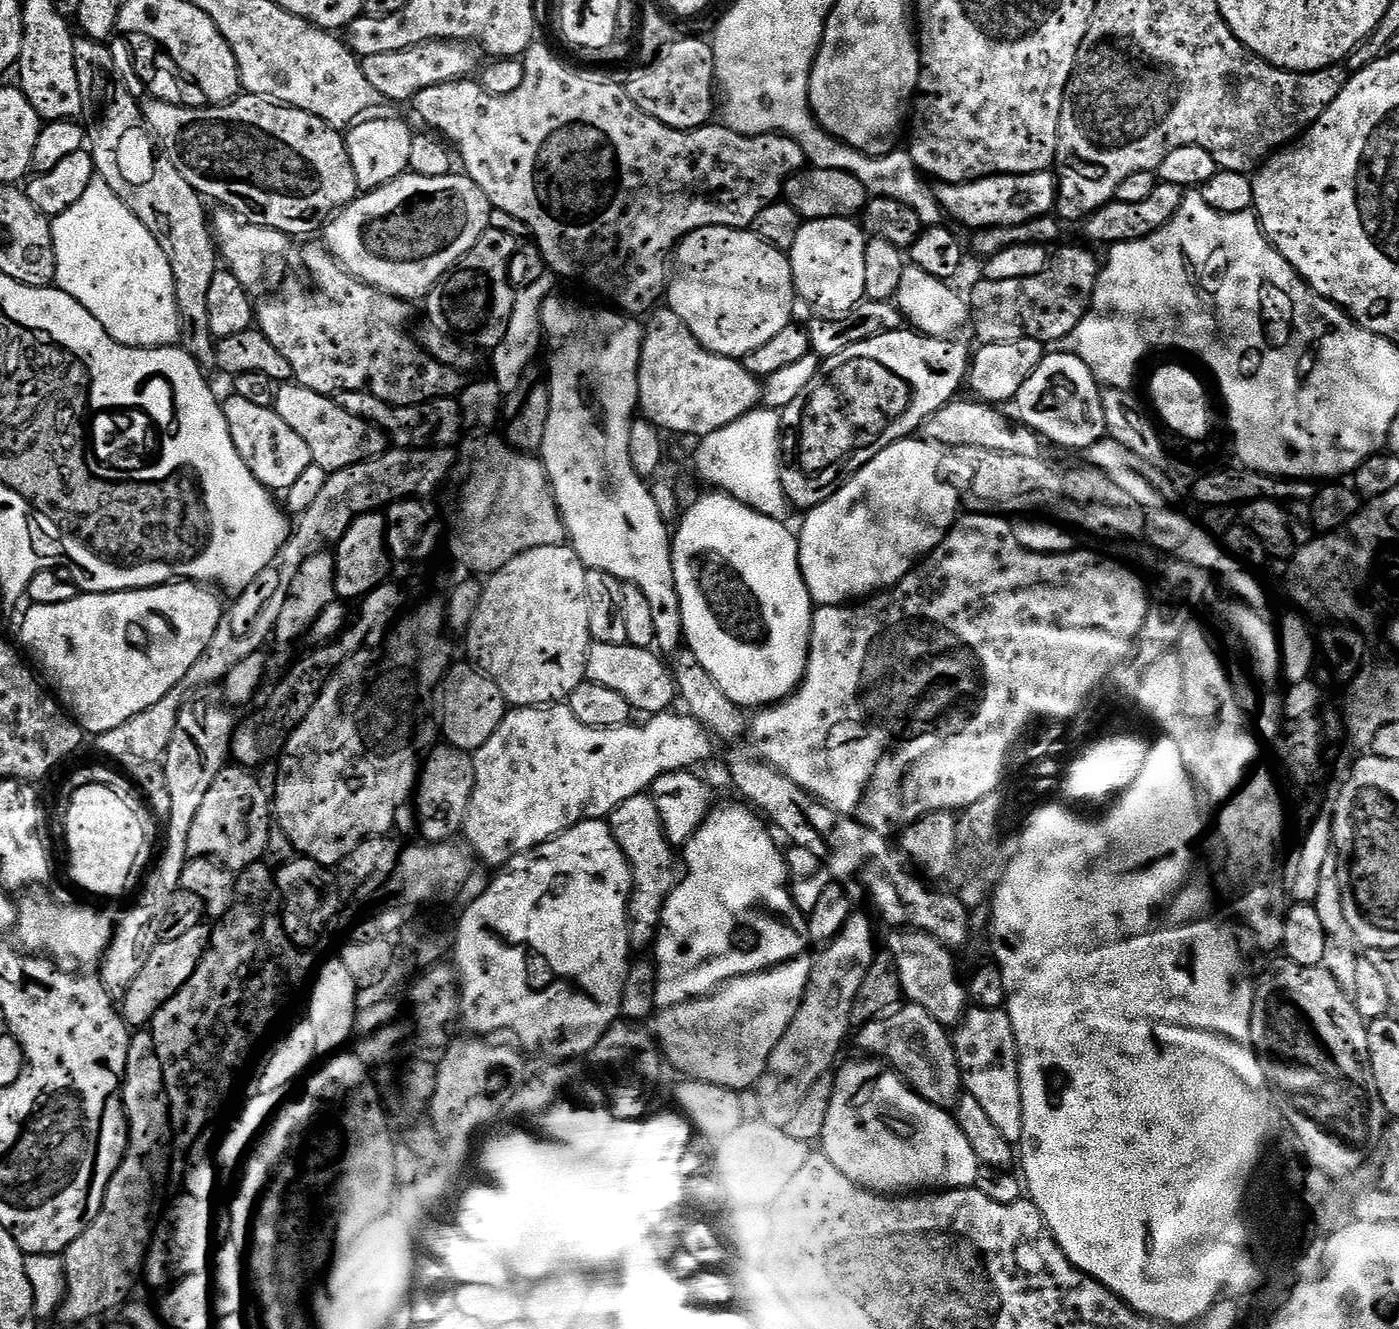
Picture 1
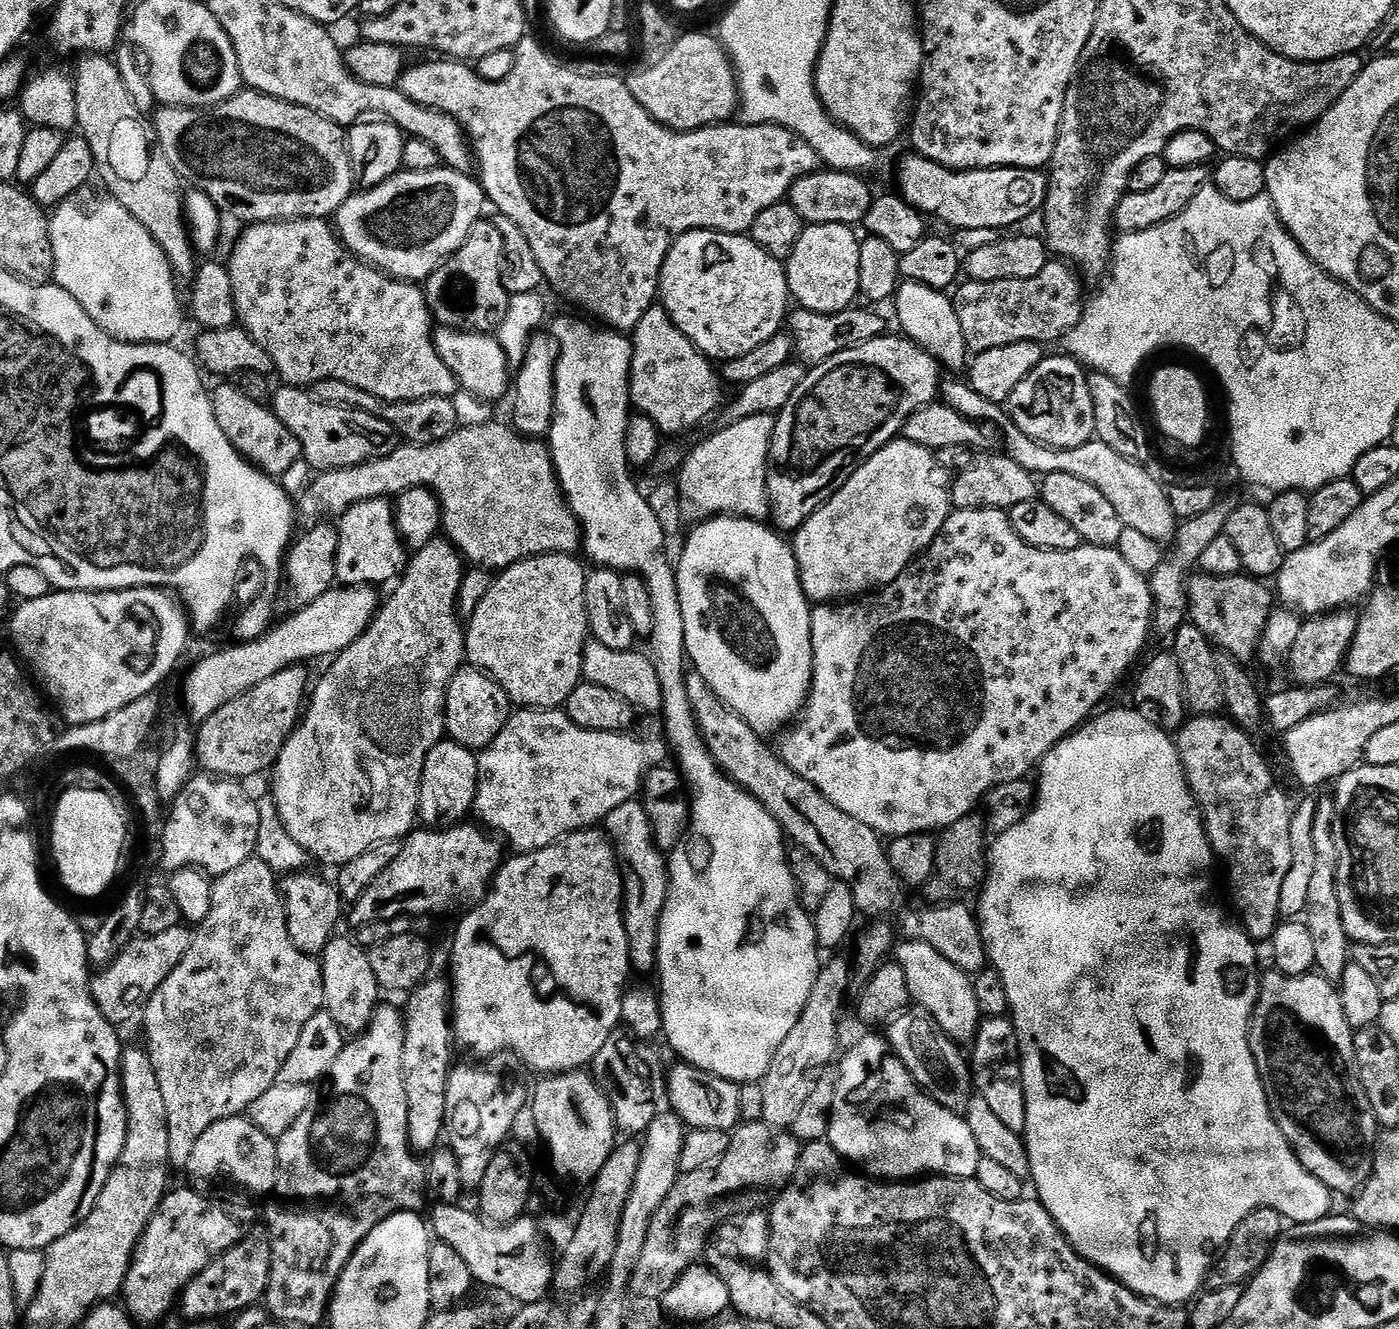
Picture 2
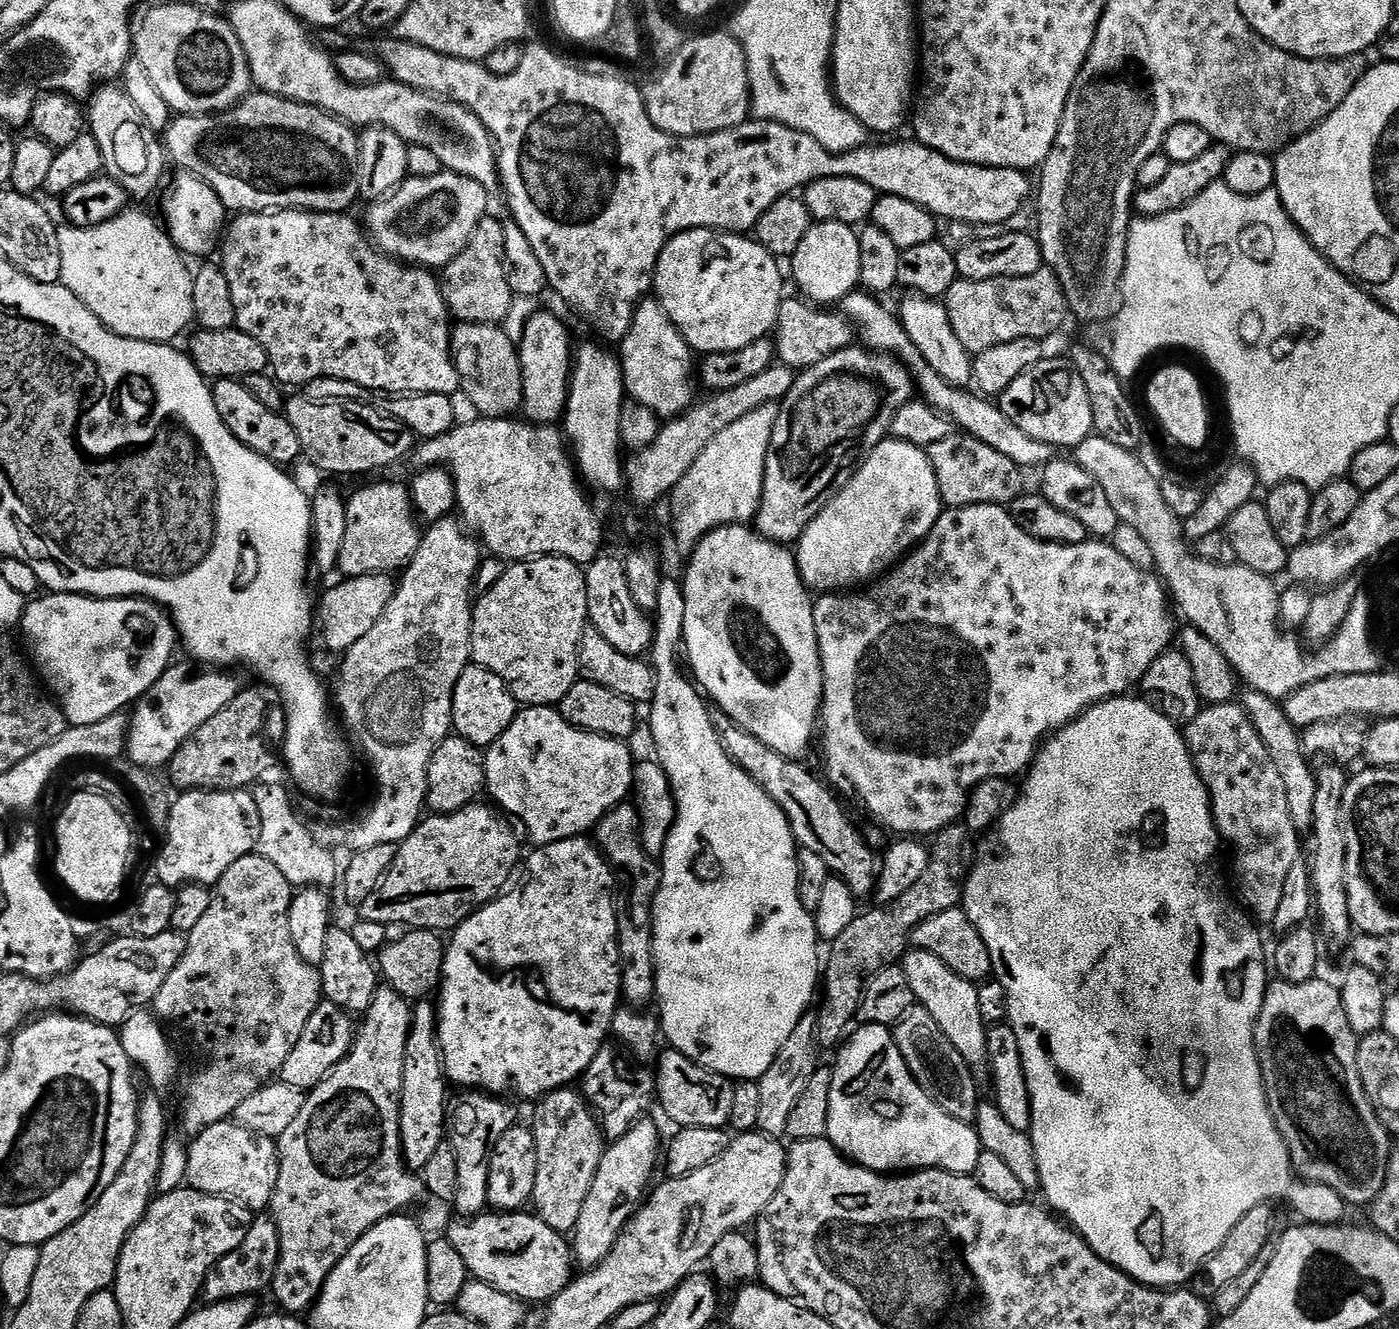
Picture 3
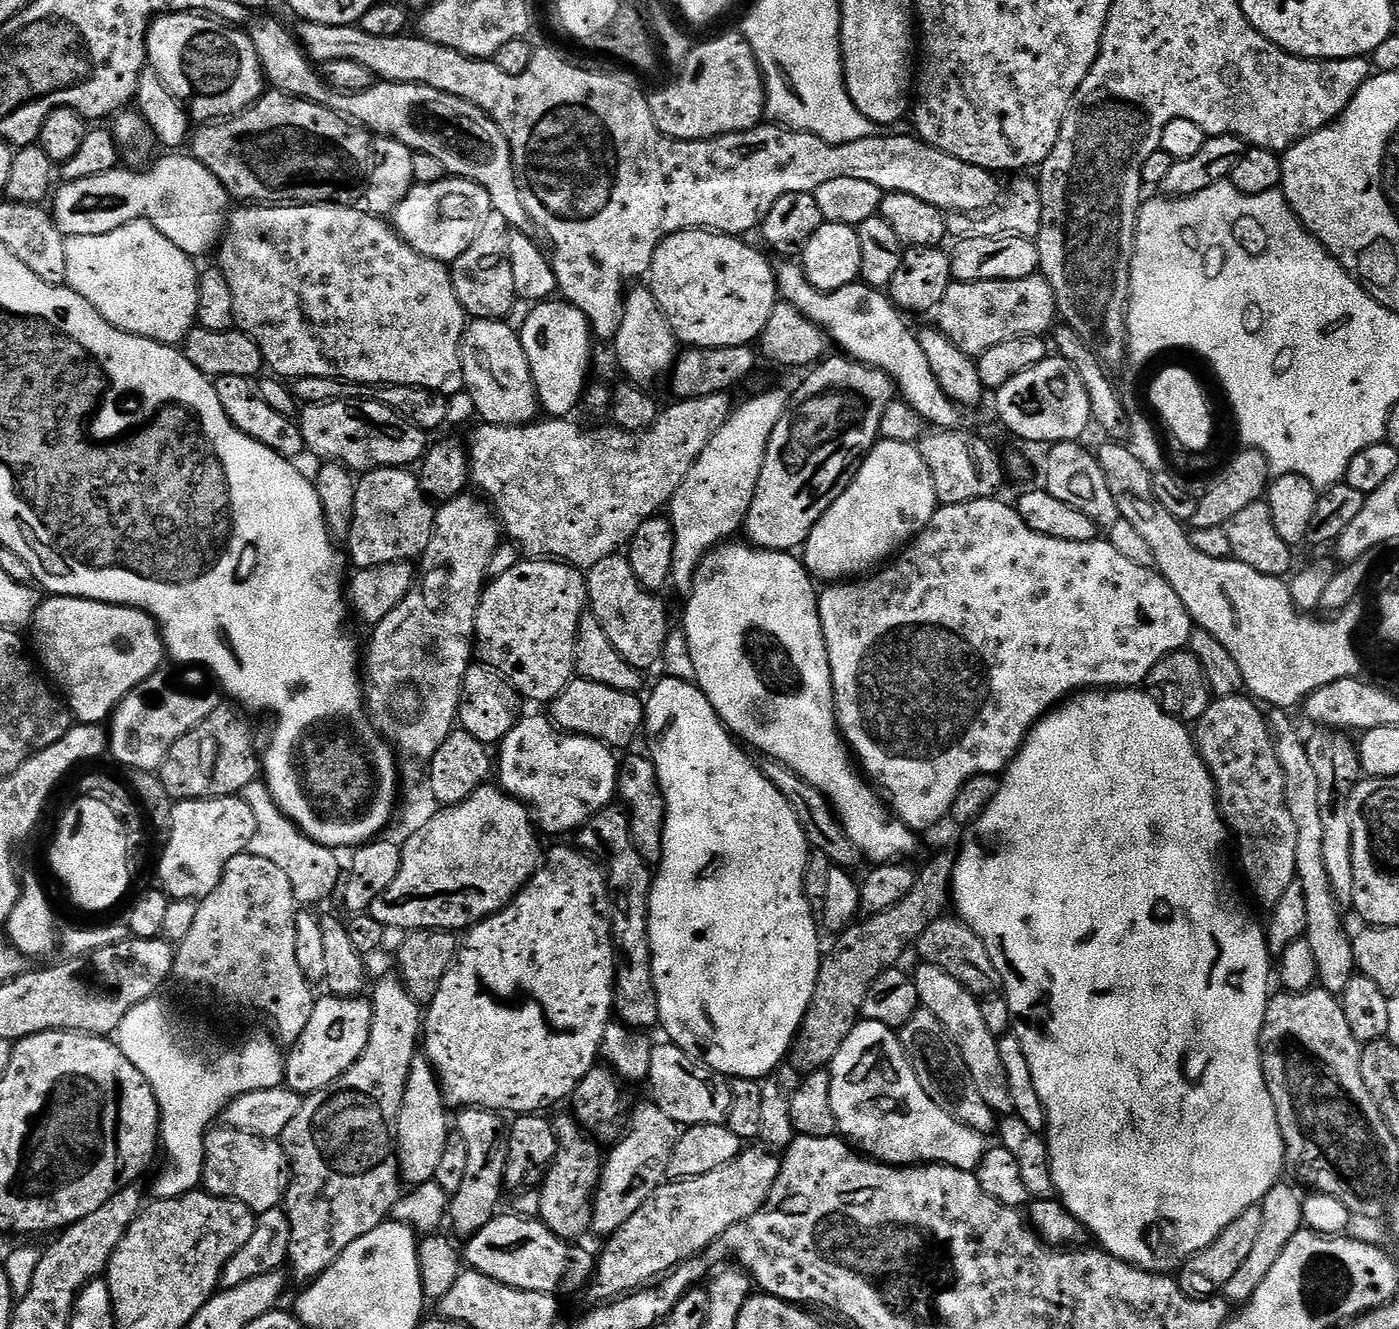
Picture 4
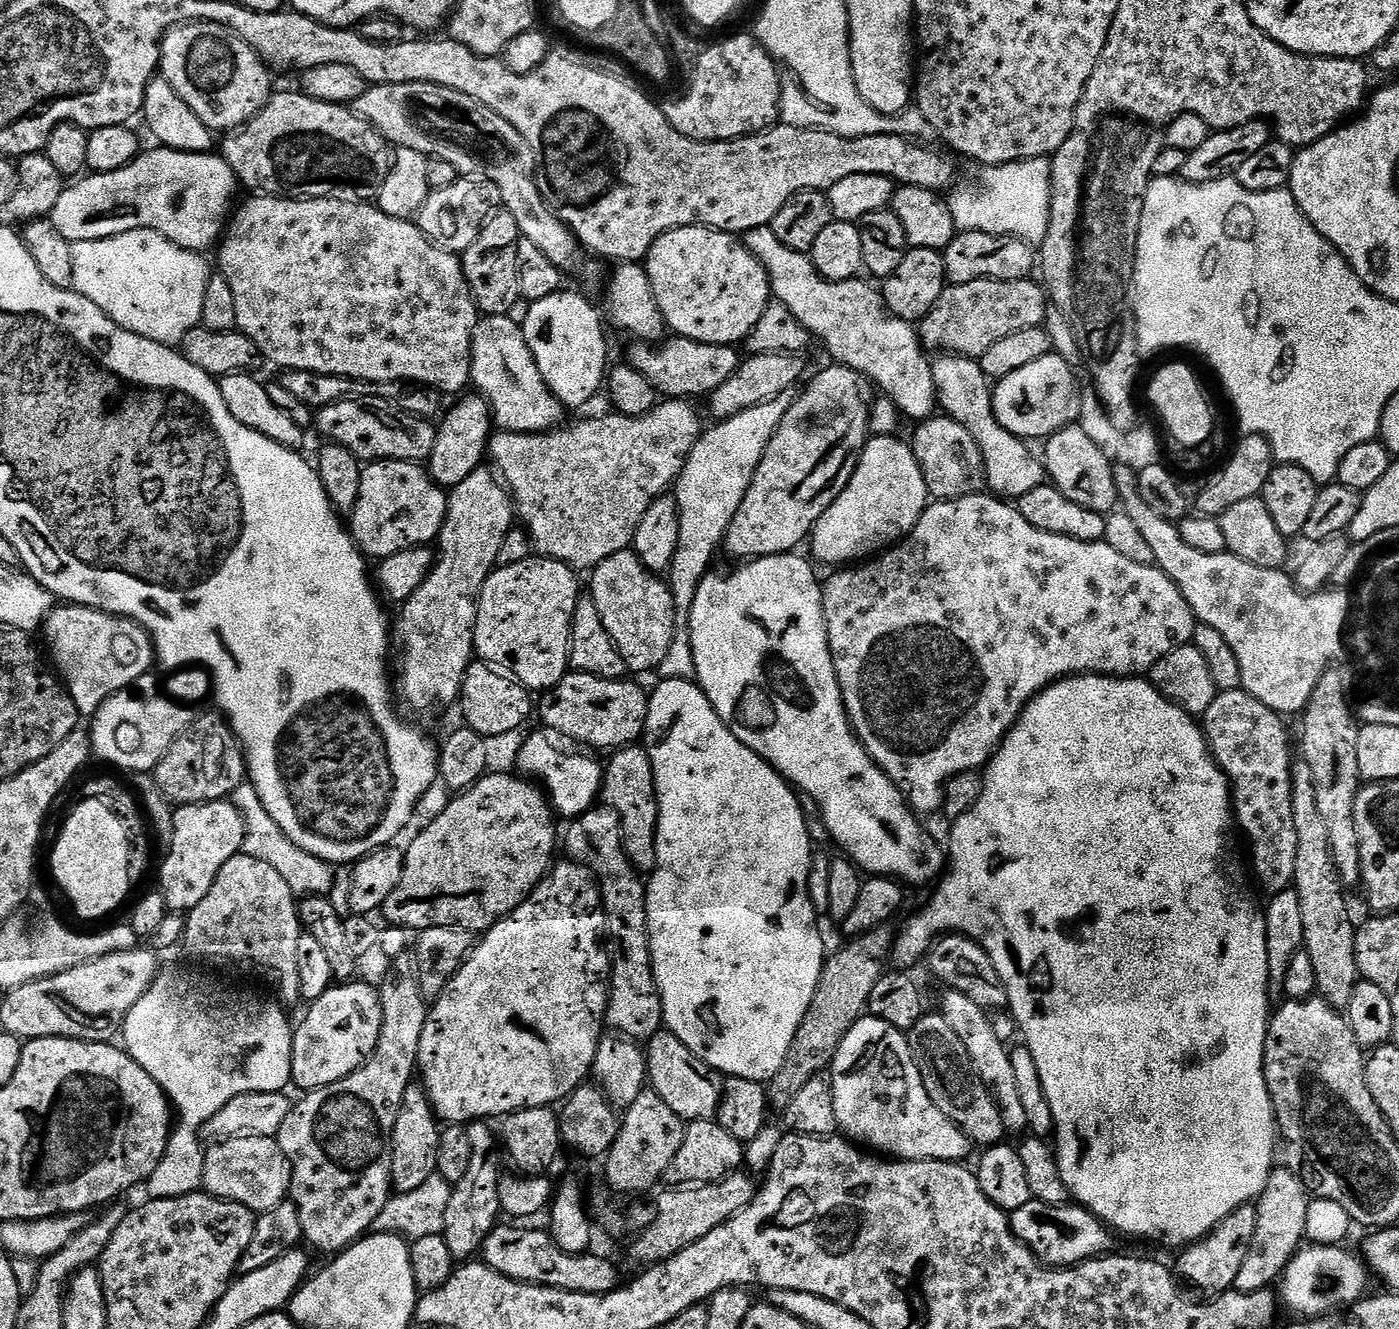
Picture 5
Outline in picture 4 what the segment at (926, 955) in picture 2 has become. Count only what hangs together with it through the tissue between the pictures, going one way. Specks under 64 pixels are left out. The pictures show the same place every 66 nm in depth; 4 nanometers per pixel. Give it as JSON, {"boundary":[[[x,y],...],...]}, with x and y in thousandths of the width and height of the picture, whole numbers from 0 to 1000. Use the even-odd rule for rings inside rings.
{"boundary":[[[658,725],[658,729],[653,731],[653,737],[656,742],[656,751],[660,758],[665,760],[668,766],[673,769],[676,778],[685,787],[688,793],[688,799],[690,799],[692,811],[699,817],[699,823],[702,823],[702,829],[708,832],[708,835],[713,838],[723,837],[723,827],[722,826],[722,816],[719,814],[719,805],[716,803],[715,793],[715,783],[705,773],[705,768],[702,767],[701,752],[688,739],[679,736],[676,730],[670,730],[670,727]]]}

